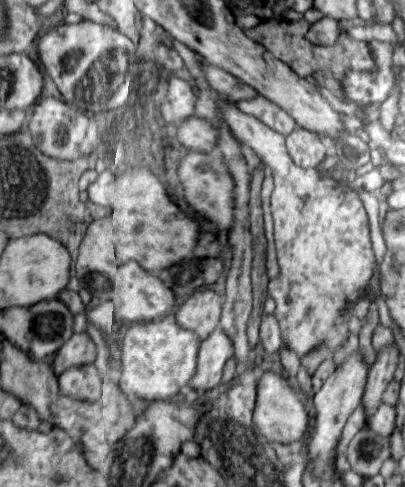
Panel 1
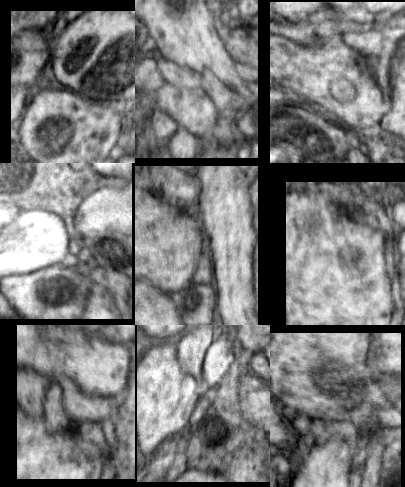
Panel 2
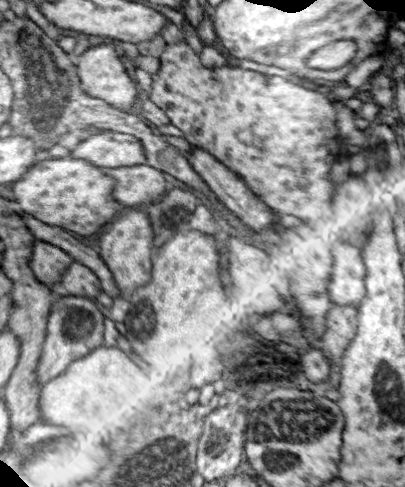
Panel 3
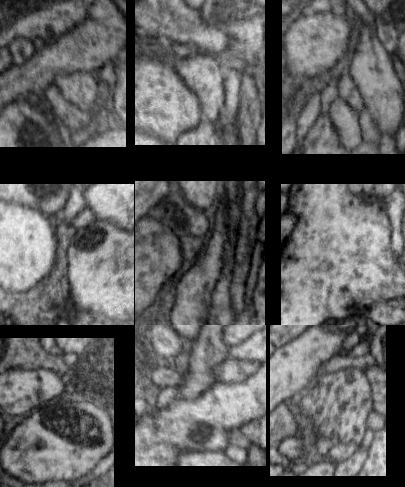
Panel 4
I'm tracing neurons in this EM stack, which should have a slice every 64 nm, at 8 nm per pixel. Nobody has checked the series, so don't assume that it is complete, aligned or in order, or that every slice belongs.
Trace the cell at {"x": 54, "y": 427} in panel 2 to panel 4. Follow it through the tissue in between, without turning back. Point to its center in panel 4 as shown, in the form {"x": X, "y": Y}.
{"x": 22, "y": 49}

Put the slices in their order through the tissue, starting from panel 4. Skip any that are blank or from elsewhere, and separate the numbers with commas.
4, 1, 3, 2

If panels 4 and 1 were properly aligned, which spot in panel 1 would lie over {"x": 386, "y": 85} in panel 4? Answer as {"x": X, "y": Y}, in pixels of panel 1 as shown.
{"x": 356, "y": 376}

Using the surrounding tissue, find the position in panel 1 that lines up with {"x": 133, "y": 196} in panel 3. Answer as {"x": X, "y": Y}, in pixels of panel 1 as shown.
{"x": 186, "y": 315}

